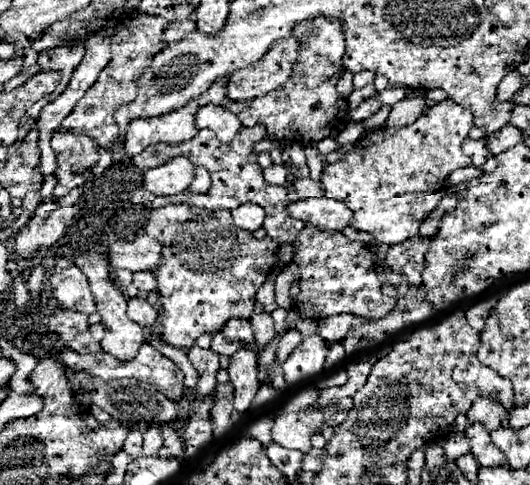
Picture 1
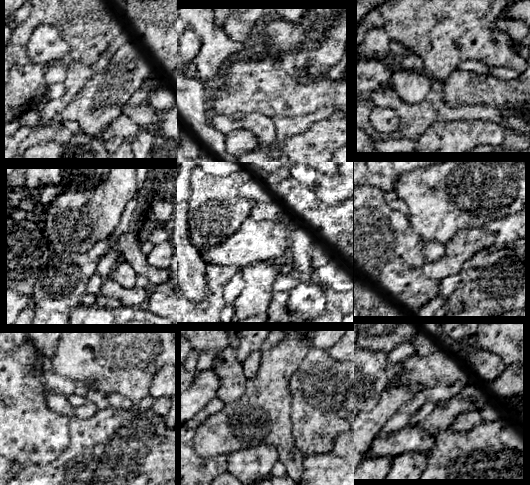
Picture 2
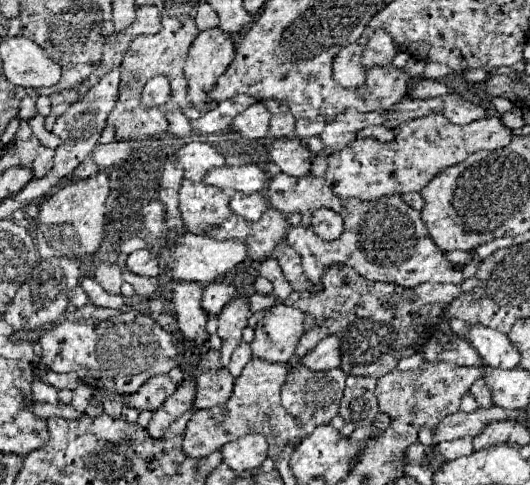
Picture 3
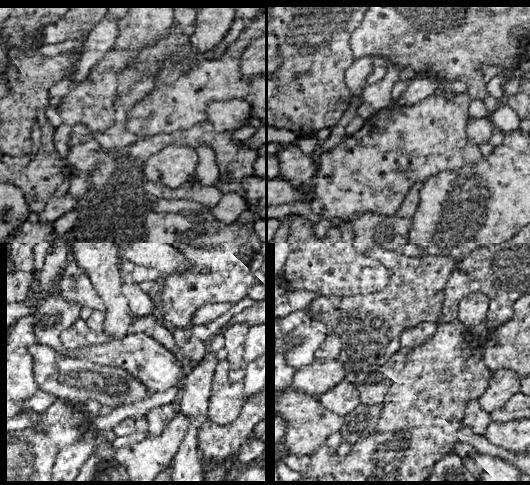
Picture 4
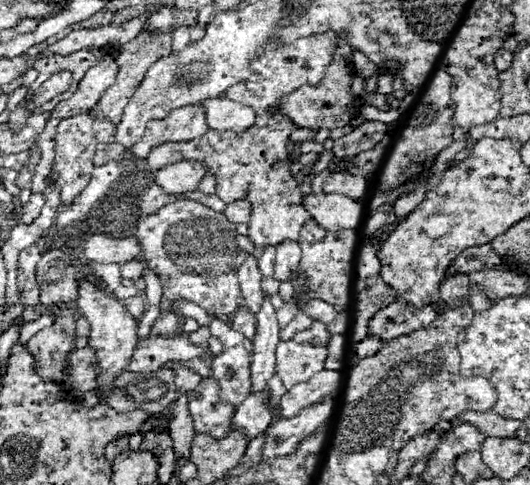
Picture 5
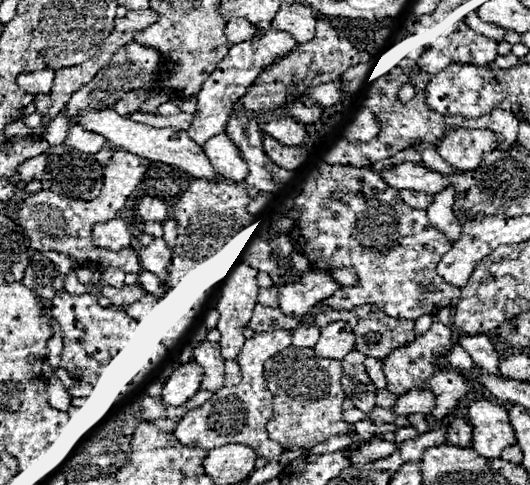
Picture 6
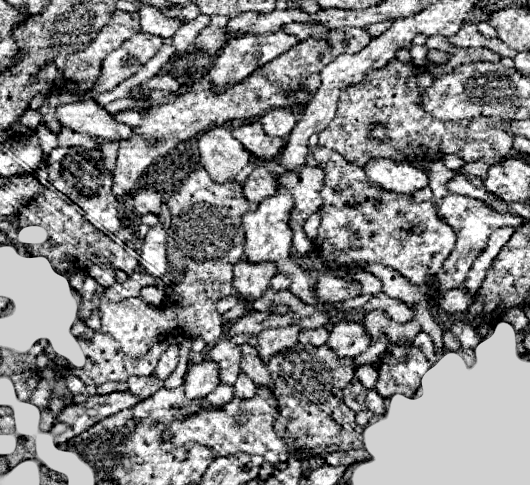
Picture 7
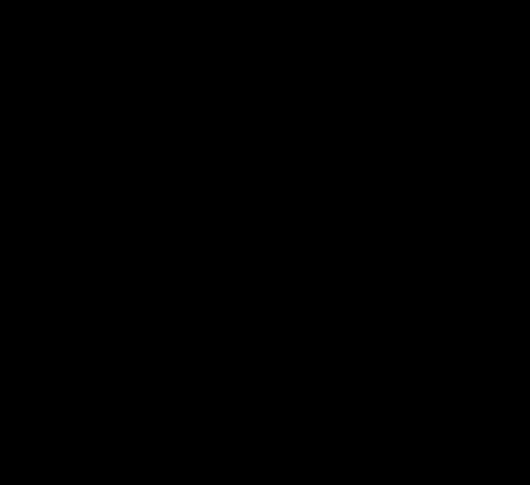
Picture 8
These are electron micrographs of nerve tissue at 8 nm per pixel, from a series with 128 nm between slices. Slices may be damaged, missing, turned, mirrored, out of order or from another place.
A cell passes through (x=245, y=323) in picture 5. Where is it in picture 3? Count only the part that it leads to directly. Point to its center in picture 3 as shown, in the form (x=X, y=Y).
(x=145, y=287)

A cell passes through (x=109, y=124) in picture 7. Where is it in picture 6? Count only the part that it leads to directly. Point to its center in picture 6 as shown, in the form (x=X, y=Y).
(x=172, y=146)

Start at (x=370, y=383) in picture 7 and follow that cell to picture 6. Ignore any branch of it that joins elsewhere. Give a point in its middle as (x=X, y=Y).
(x=373, y=367)

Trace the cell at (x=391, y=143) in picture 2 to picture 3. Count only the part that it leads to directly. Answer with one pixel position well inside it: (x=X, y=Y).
(x=384, y=134)

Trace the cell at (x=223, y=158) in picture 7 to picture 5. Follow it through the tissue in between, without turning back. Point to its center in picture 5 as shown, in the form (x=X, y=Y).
(x=177, y=179)

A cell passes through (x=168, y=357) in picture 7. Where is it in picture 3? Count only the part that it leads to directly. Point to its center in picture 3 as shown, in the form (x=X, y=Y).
(x=151, y=398)

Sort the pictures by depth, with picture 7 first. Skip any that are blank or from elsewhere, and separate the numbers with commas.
7, 6, 2, 3, 4, 1, 5

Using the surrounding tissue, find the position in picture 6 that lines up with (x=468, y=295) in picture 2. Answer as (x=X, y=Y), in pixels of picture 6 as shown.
(x=477, y=294)

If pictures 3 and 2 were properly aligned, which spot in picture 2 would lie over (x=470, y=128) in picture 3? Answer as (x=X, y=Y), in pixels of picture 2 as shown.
(x=463, y=127)

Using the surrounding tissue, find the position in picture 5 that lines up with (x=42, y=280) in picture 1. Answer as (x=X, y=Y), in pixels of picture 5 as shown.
(x=34, y=277)

